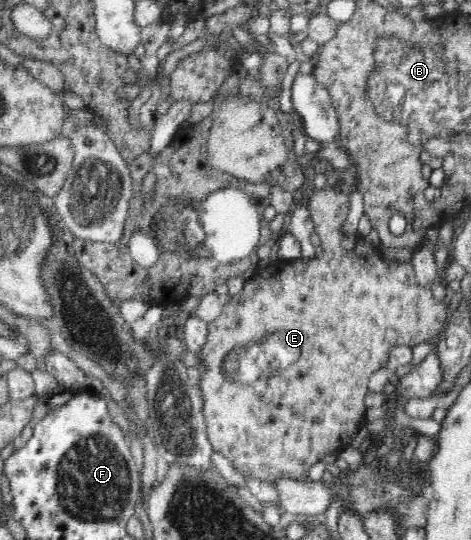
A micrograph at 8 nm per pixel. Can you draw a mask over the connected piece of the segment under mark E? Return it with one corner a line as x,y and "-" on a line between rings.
318,190
318,193
316,193
316,195
318,195
318,201
320,201
320,203
307,204
312,218
312,224
314,224
314,232
318,234
318,237
321,241
323,256
321,258
317,258
316,256
314,256
313,258
300,257
293,260
283,260
282,258
278,257
278,259
272,262
270,265
265,265
264,267
257,267
250,279
246,280
242,291
239,294
236,294
231,297
227,301
227,303
223,305
223,309
220,315
216,319
214,319
214,321
210,321
210,323
207,323
204,345
202,345
200,349
198,349
198,352
194,353
200,360
205,361
205,363
207,364
207,370
204,372
200,372
201,380
199,381
198,386
200,386
201,395
202,398
204,398
203,412
207,424
207,437
209,438
212,448
214,449
214,451
221,453
226,459
230,460
230,462
234,464
235,470
238,473
242,474
245,478
246,475
248,475
249,477
254,477
267,481
267,483
270,484
275,484
275,481
280,476
282,476
282,478
292,478
297,480
302,479
302,477
308,475
310,468
317,462
320,462
326,455
334,452
338,453
341,449
345,449
346,447
348,447
348,443
350,443
352,437
354,437
354,434
359,431
361,425
365,424
366,407
364,406
364,396
366,395
366,393
368,393
368,391
370,391
368,390
368,378
377,369
380,369
380,367
383,367
385,365
388,359
388,350
391,350
394,346
400,345
413,347
424,341
436,338
436,335
441,335
444,329
444,325
447,321
447,317
450,313
450,310
447,306
447,302
436,300
432,296
432,292
430,292
430,289
418,285
418,282
416,281
415,269
411,262
388,262
388,260
380,257
380,254
378,254
376,248
372,248
368,243
366,243
365,238
354,233
348,233
348,235
346,233
343,233
342,225
344,221
346,221
346,216
349,213
349,203
324,203
324,201
322,201
322,195
320,195
320,193
322,193
322,191
320,190

